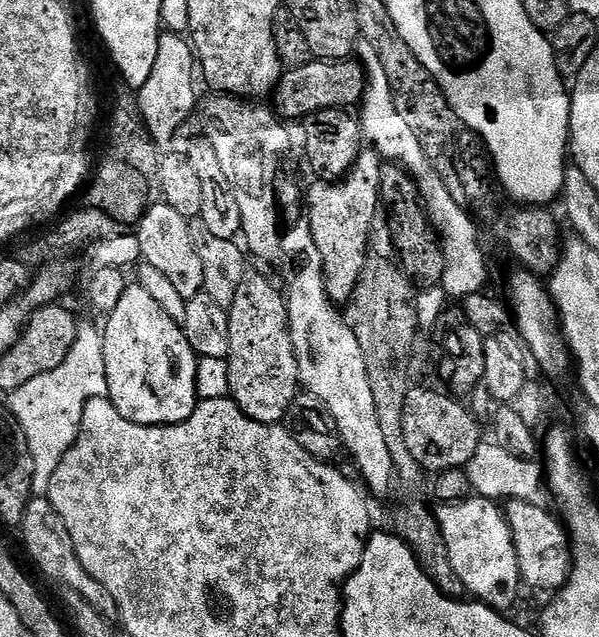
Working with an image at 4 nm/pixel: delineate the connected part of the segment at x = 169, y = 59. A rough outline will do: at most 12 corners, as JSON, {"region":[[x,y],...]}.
{"region":[[162,32],[137,93],[154,148],[170,150],[199,100],[192,44]]}

